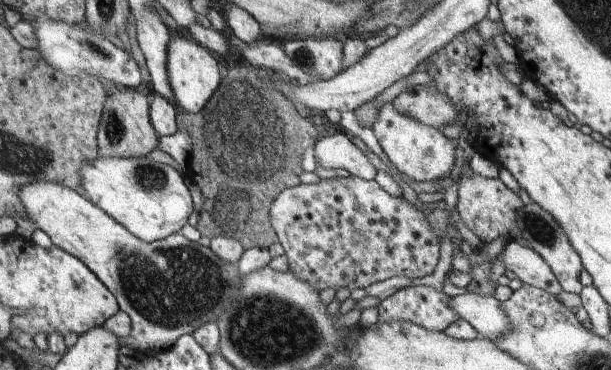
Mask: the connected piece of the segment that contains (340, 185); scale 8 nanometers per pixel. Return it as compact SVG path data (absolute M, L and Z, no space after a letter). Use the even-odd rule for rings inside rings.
M358 176L335 177L320 179L311 185L293 186L277 197L269 209L269 218L285 249L289 271L320 292L326 288L336 291L347 288L352 292L391 277L425 278L439 263L440 238L431 229L425 214L402 196L389 195L374 180L363 180Z

